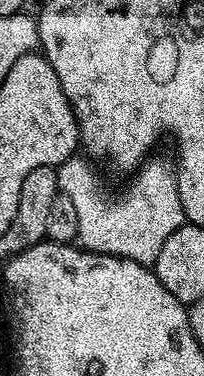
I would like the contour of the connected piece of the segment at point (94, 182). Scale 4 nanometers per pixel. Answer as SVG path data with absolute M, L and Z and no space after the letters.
M75 154L56 169L59 193L72 201L80 221L79 247L102 256L124 257L137 264L153 265L169 235L188 220L188 214L182 209L175 165L171 161L169 164L166 160L147 159L129 177L130 185L115 196L106 189L101 174L93 167L97 168L85 155Z

